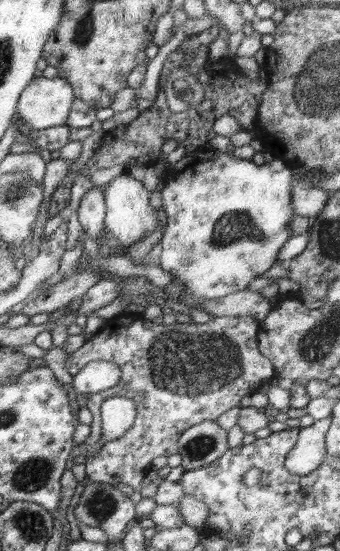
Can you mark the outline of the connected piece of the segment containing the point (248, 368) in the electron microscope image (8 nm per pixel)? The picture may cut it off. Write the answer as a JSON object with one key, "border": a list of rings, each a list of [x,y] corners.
{"border":[[[121,314],[105,320],[100,333],[85,342],[75,353],[65,359],[65,369],[77,375],[91,361],[105,361],[116,364],[121,371],[119,383],[96,394],[87,394],[87,409],[93,414],[91,435],[84,442],[93,445],[102,439],[102,416],[100,407],[109,397],[127,397],[137,405],[137,415],[132,427],[116,441],[107,441],[96,455],[86,456],[86,477],[93,482],[111,485],[125,484],[131,488],[141,488],[141,481],[150,469],[151,461],[159,455],[170,456],[177,453],[180,436],[191,427],[216,421],[225,411],[239,407],[245,395],[257,392],[261,383],[277,377],[274,365],[262,355],[258,347],[258,334],[261,329],[253,317],[216,317],[207,323],[152,323],[142,316]]]}

